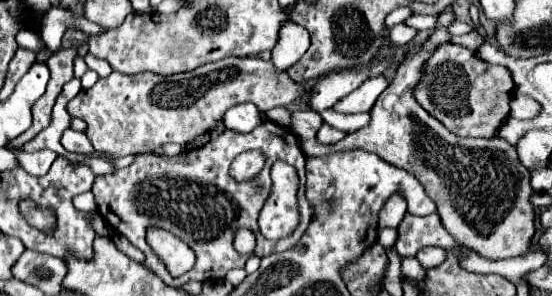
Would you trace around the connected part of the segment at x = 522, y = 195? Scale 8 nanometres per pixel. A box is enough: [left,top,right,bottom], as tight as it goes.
[292,50,536,260]

